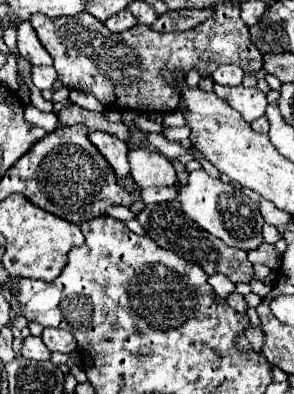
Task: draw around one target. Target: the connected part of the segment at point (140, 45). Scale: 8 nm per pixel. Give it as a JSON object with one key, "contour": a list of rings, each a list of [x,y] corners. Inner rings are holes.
{"contour":[[[222,1],[212,9],[212,19],[180,33],[156,33],[146,25],[136,25],[124,33],[112,33],[90,13],[60,19],[36,13],[30,23],[44,49],[52,55],[54,69],[66,87],[92,93],[106,109],[166,115],[176,111],[178,91],[164,81],[164,69],[182,73],[196,69],[202,77],[212,75],[224,63],[236,63],[244,73],[254,75],[262,69],[262,55],[252,47],[248,27],[240,19],[240,3]]]}

